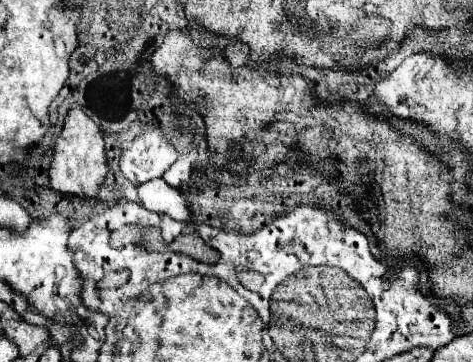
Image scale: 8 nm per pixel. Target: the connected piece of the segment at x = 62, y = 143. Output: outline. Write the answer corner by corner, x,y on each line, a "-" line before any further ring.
71,105
71,111
65,119
65,127
55,141
53,149
53,161
49,167
49,179
51,187
59,191
65,197
81,197
81,199
97,199
99,197
99,187
105,181
109,173
107,167
107,157
105,157
105,145
103,145
103,135
97,123
93,123
85,111
79,105

